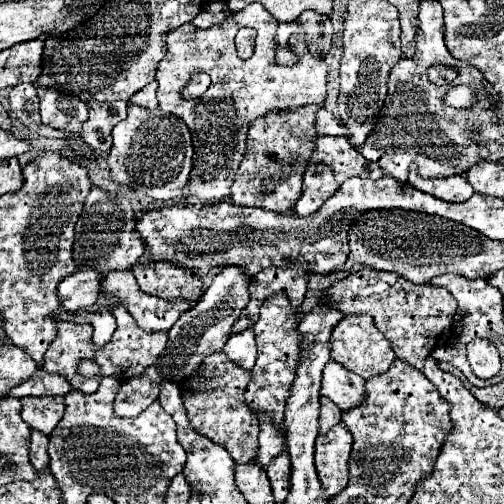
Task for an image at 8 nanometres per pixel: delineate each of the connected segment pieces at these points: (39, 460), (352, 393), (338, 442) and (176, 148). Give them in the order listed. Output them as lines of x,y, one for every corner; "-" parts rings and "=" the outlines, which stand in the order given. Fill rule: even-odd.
31,432
31,452
29,452
29,458
31,458
31,464
37,468
37,470
45,470
49,468
49,462
51,458
47,456
47,444
49,444
49,438
43,436
41,432
=
329,360
323,368
321,394
331,398
339,408
351,410
365,398
365,380
343,368
343,364
=
335,424
327,436
319,436
315,444
315,468
327,496
335,496
347,486
349,472
349,452
351,452
351,432
345,424
=
129,104
127,118
121,120
113,132
111,154
107,156
111,180
133,190
143,190
153,200
175,200
183,196
183,188
191,172
191,132
189,128
163,110
145,110
141,106

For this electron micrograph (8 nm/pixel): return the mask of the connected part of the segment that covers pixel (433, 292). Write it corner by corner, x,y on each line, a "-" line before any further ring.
361,268
329,286
319,300
327,300
331,308
339,308
343,316
369,314
375,326
391,342
399,360
421,370
425,358
435,350
439,336
453,324
457,304
447,288
433,284
411,284
395,272
379,272
375,268

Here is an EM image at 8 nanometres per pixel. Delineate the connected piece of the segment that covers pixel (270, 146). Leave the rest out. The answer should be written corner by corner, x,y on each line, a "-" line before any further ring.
301,106
291,112
271,112
251,122
247,132
247,154
237,170
231,186
231,202
235,206
259,206
277,214
289,212
301,192
301,178
313,150
315,110
319,106

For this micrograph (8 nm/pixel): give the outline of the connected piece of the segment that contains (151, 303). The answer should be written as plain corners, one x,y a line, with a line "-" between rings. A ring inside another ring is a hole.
129,270
109,272
101,286
105,296
117,296
127,306
139,328
145,332
169,332
175,320
193,306
191,300
173,302
145,294

